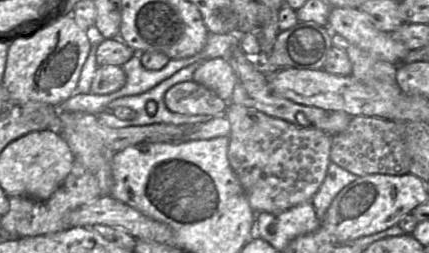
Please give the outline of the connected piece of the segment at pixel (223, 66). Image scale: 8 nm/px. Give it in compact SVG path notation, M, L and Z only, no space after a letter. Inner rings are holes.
M212 58L203 61L195 70L192 80L214 91L220 99L230 102L235 74L226 59Z

